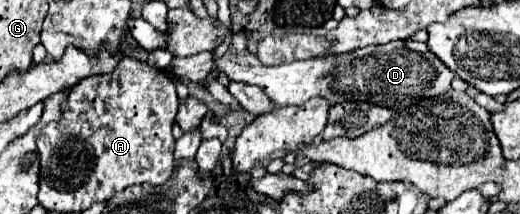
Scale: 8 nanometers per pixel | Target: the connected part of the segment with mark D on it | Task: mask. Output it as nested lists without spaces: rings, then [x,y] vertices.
[[[235,33],[229,51],[219,61],[213,61],[211,53],[199,53],[199,55],[185,57],[185,59],[175,57],[173,73],[181,75],[193,83],[201,83],[213,69],[217,69],[217,71],[227,73],[231,81],[241,81],[247,85],[261,87],[277,107],[303,105],[311,97],[323,97],[331,105],[345,103],[345,101],[367,101],[367,103],[375,103],[375,105],[381,105],[381,107],[387,107],[393,111],[401,111],[403,107],[409,107],[411,103],[419,103],[419,99],[437,97],[437,95],[447,93],[451,89],[451,81],[455,77],[455,71],[451,71],[441,59],[437,59],[437,55],[431,55],[431,51],[425,43],[411,41],[411,39],[391,41],[387,45],[369,45],[369,47],[361,47],[361,49],[355,49],[355,51],[349,51],[343,55],[327,55],[327,57],[315,57],[315,59],[305,59],[305,61],[293,61],[293,63],[279,65],[279,67],[263,67],[259,63],[259,59],[247,51],[245,41],[247,41],[245,35]]]

